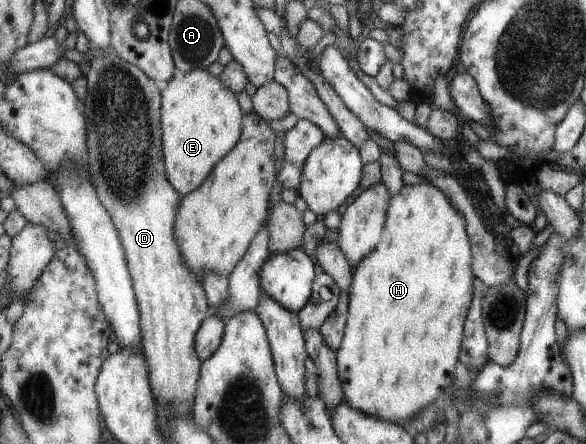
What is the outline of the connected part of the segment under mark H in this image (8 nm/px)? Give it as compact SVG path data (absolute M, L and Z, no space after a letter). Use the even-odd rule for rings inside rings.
M426 182L404 184L395 196L390 196L390 205L387 207L387 215L384 218L383 233L378 245L364 259L355 265L351 275L351 284L347 294L347 318L343 329L343 336L335 350L335 369L338 381L341 385L343 399L347 404L365 414L376 416L381 420L388 420L400 425L408 418L416 415L419 409L434 402L442 391L448 391L448 385L452 383L452 371L456 365L456 355L460 341L463 341L462 323L464 315L467 315L468 303L472 299L472 274L470 273L470 242L467 234L467 223L463 215L448 201L435 185Z

